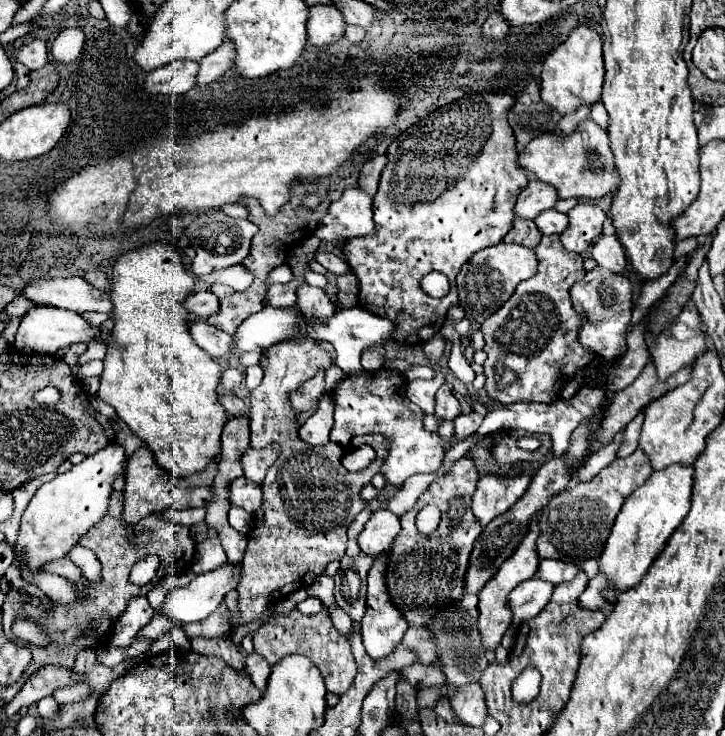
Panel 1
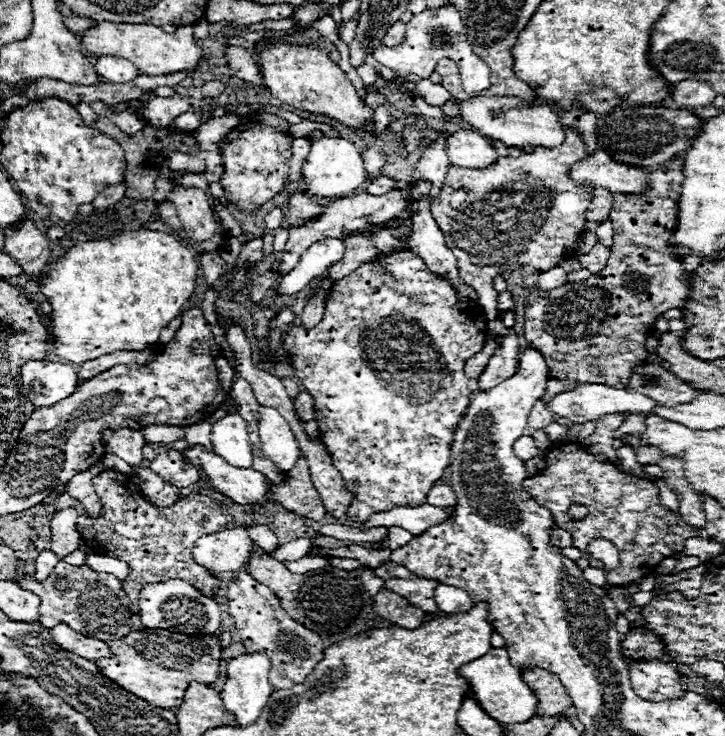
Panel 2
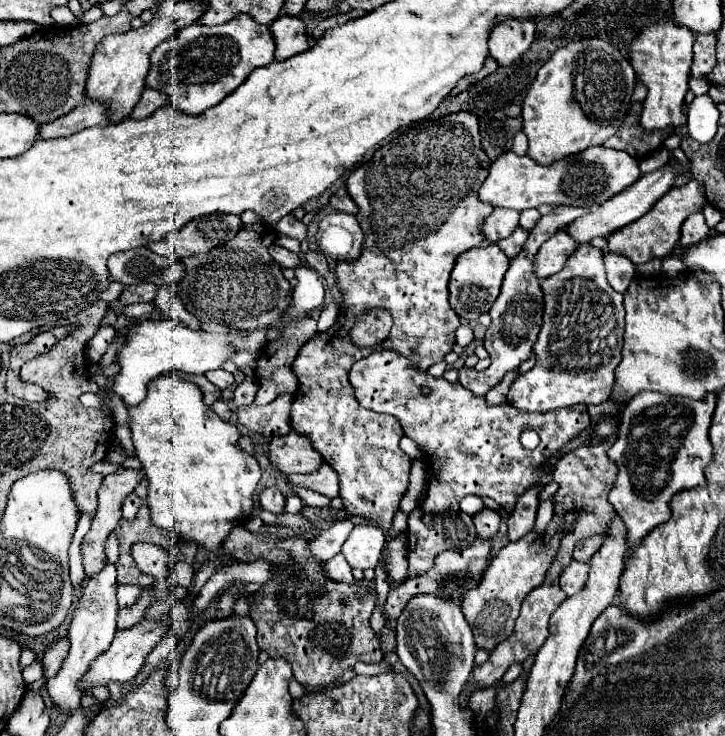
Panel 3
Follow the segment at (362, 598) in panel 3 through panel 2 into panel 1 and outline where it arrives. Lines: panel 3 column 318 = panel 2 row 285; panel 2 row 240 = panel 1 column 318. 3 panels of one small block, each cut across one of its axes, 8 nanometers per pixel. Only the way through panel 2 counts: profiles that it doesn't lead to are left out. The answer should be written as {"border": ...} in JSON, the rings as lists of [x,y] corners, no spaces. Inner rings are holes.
{"border":[[[292,610],[288,616],[274,616],[272,620],[268,620],[262,628],[254,632],[252,642],[254,642],[254,652],[264,656],[270,666],[274,666],[278,660],[282,660],[288,654],[302,654],[310,658],[320,670],[326,682],[326,690],[338,696],[350,688],[356,676],[356,664],[354,664],[348,640],[334,628],[330,616],[324,612],[304,616],[298,610]]]}

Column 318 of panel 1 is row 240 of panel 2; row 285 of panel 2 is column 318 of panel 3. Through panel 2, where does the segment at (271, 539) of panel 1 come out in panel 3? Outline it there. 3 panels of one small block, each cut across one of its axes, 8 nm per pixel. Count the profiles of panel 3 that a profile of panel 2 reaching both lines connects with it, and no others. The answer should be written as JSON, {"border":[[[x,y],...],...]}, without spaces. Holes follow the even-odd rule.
{"border":[[[326,462],[320,466],[320,470],[312,474],[286,474],[286,480],[292,486],[302,486],[308,490],[322,490],[322,494],[330,498],[338,496],[338,490],[340,490],[338,474]]]}

